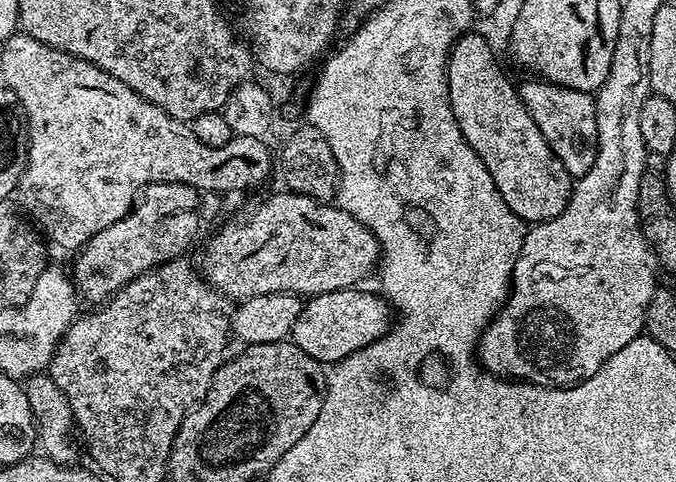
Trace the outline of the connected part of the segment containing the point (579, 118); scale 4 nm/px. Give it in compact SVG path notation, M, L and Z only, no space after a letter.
M524 79L528 80L519 81L518 91L526 110L530 110L530 118L534 118L538 130L542 130L542 138L546 138L550 150L562 162L562 166L566 166L566 170L572 177L584 176L586 170L590 170L590 166L594 166L594 158L598 154L598 122L596 121L595 99L589 93L563 88L557 84L552 84L549 80Z

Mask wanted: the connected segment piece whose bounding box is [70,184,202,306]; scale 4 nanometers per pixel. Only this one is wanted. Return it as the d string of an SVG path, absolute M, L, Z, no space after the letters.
M150 184L140 193L135 204L114 226L106 226L75 253L76 265L70 275L76 291L100 306L111 300L119 288L125 288L134 278L167 260L183 257L202 226L201 193L185 184Z

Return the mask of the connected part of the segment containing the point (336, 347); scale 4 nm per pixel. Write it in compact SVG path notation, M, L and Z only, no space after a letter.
M359 287L343 288L311 297L305 303L302 314L298 314L298 322L294 322L290 337L292 343L306 350L306 354L319 364L335 366L350 354L382 338L393 323L394 313L383 296L375 291L360 291L364 290Z

